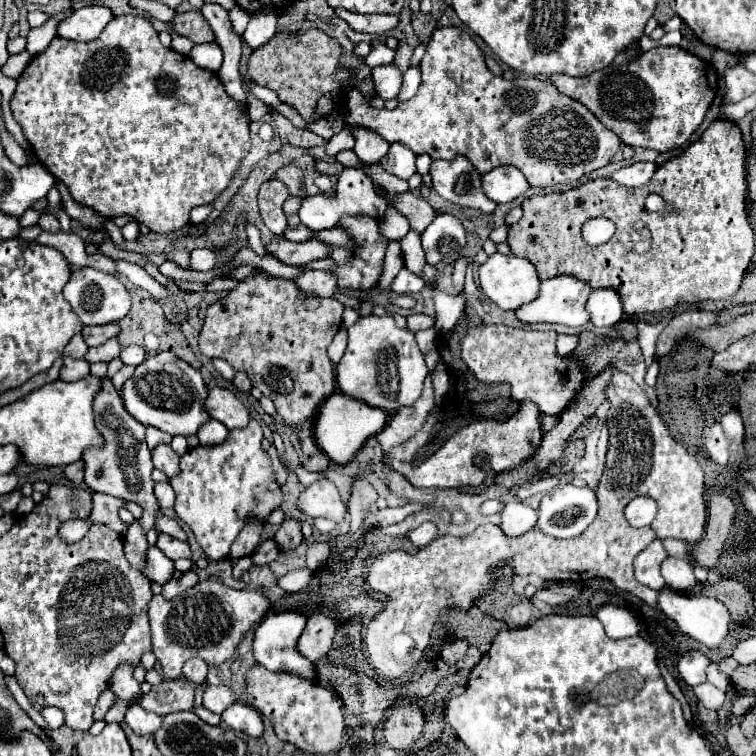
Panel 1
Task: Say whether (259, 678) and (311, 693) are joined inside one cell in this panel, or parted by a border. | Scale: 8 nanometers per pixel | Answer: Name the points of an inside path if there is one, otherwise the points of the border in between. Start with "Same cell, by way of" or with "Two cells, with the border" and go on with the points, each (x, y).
Same cell, by way of (280, 686), (301, 696)

